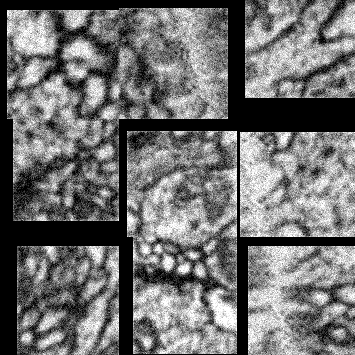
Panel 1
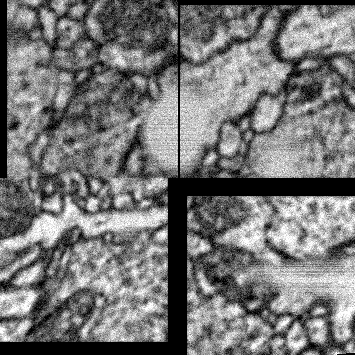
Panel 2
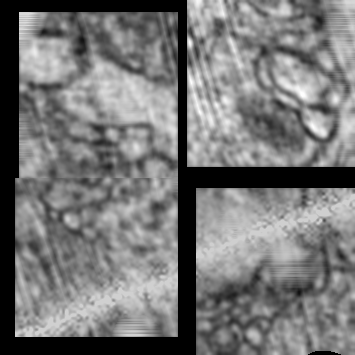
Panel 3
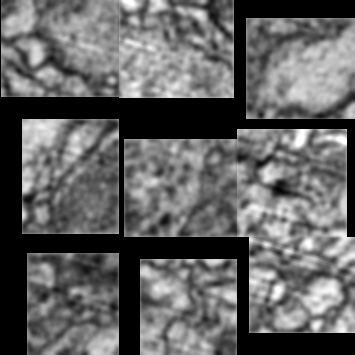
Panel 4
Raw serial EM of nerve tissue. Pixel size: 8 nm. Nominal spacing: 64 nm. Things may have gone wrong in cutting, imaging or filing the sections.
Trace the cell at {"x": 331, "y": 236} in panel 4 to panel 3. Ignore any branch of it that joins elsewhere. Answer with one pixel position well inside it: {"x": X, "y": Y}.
{"x": 70, "y": 220}

